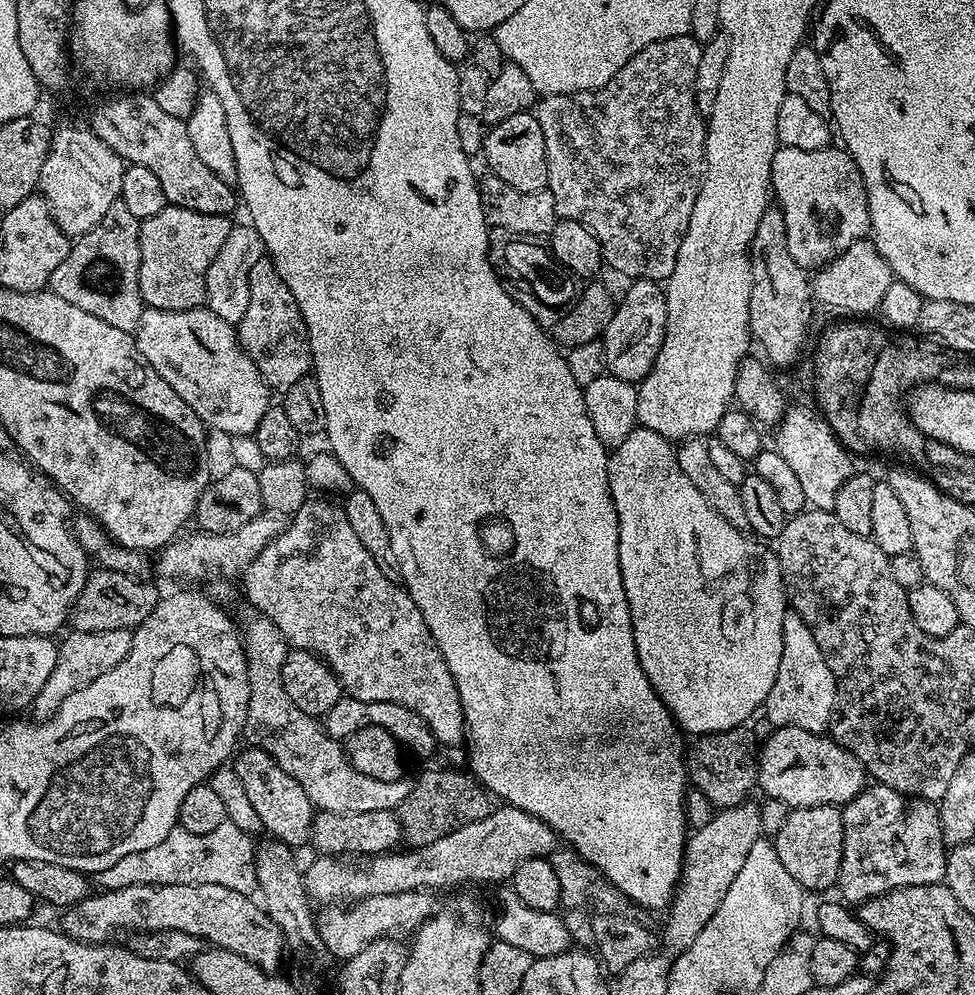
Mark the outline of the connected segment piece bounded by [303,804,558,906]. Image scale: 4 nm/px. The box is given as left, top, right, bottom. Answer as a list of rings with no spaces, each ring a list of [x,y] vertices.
[[[500,804],[491,809],[486,818],[478,822],[467,823],[459,827],[429,846],[416,849],[393,851],[383,853],[379,856],[363,862],[348,862],[341,857],[318,856],[308,867],[305,867],[303,878],[306,893],[311,901],[322,903],[322,906],[336,906],[339,904],[355,903],[357,900],[364,900],[366,897],[377,897],[380,894],[406,893],[419,890],[433,890],[452,886],[462,882],[504,882],[509,881],[516,872],[516,866],[534,857],[549,857],[550,853],[558,845],[557,833],[548,829],[540,819],[518,810],[512,805]]]

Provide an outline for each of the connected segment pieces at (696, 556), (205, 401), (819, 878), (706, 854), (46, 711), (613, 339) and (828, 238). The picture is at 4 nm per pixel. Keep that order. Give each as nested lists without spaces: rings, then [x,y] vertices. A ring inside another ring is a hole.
[[[635,427],[632,433],[618,447],[611,449],[608,458],[608,481],[610,494],[618,514],[618,542],[619,570],[623,578],[623,589],[626,590],[627,605],[630,608],[631,628],[634,632],[635,650],[639,664],[646,674],[652,689],[670,713],[671,719],[677,725],[685,728],[685,733],[693,732],[693,737],[708,736],[712,732],[730,732],[739,729],[740,723],[763,705],[765,698],[770,694],[770,686],[777,677],[778,662],[781,661],[781,648],[784,645],[784,631],[782,622],[788,611],[787,597],[784,595],[784,583],[781,581],[780,567],[776,553],[755,539],[748,540],[741,529],[734,528],[724,518],[717,514],[706,502],[694,486],[682,474],[676,461],[673,445],[662,434],[649,428]]]
[[[207,306],[182,310],[181,312],[145,307],[134,335],[138,350],[142,350],[142,358],[146,358],[146,362],[150,362],[150,366],[154,366],[154,370],[158,370],[158,374],[162,378],[166,378],[166,382],[170,382],[174,394],[178,394],[178,398],[182,398],[182,402],[186,402],[186,406],[190,406],[190,410],[194,410],[194,414],[198,414],[198,418],[203,420],[208,428],[226,430],[226,434],[230,434],[233,437],[251,436],[255,433],[258,422],[262,418],[262,414],[266,414],[266,410],[270,406],[270,400],[268,400],[268,396],[270,397],[270,389],[266,381],[262,378],[262,374],[258,374],[258,366],[254,366],[252,359],[242,350],[237,329],[233,327],[233,325],[227,324],[222,318],[218,318],[218,314],[214,314]]]
[[[823,804],[809,808],[794,808],[782,822],[782,828],[774,833],[774,843],[778,859],[790,873],[790,878],[805,890],[820,892],[837,883],[840,878],[842,862],[842,846],[844,831],[842,830],[841,809]]]
[[[745,802],[738,806],[721,808],[706,822],[706,826],[695,829],[687,837],[684,845],[684,867],[680,869],[680,879],[676,882],[676,891],[666,909],[668,921],[664,924],[664,940],[662,936],[662,948],[671,954],[679,954],[692,945],[694,938],[702,934],[706,922],[718,910],[722,898],[726,898],[726,890],[730,890],[730,882],[734,882],[738,870],[742,870],[742,862],[746,862],[746,854],[750,854],[750,846],[754,846],[756,840],[761,839],[760,830],[760,804]]]
[[[133,629],[126,630],[98,630],[97,632],[69,631],[69,636],[59,641],[56,650],[54,670],[50,670],[50,678],[46,678],[46,686],[38,690],[36,697],[32,699],[30,712],[33,712],[37,721],[48,719],[58,710],[58,706],[70,694],[82,690],[82,686],[90,686],[94,678],[102,678],[106,670],[114,670],[118,662],[126,658],[132,649]]]
[[[633,279],[629,284],[632,285],[625,290],[624,297],[619,297],[614,318],[610,318],[602,337],[604,372],[628,384],[639,385],[650,374],[662,346],[666,330],[665,289],[655,280]]]
[[[777,147],[770,188],[784,216],[790,258],[805,270],[818,269],[838,258],[846,246],[865,239],[869,231],[866,186],[854,158],[843,147],[822,150]]]

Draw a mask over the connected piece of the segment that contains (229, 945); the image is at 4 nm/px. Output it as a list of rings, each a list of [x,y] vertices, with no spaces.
[[[139,884],[125,888],[109,888],[97,894],[89,894],[82,902],[72,908],[63,909],[64,916],[58,923],[59,931],[83,944],[107,944],[115,932],[132,932],[143,934],[156,931],[181,931],[182,934],[197,936],[200,941],[209,945],[225,948],[258,966],[263,972],[275,973],[276,968],[286,956],[284,936],[278,926],[254,903],[251,895],[244,895],[229,887],[220,885],[172,885],[172,884]]]

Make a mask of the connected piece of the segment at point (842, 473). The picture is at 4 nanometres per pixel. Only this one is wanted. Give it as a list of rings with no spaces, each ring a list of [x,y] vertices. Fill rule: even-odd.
[[[787,407],[775,429],[777,432],[772,442],[776,452],[793,468],[793,473],[801,484],[802,494],[806,495],[807,505],[831,511],[841,482],[852,475],[854,465],[849,451],[830,430],[829,424],[819,413],[810,410]]]

